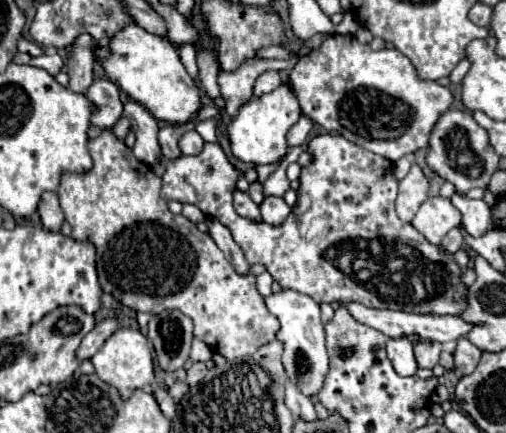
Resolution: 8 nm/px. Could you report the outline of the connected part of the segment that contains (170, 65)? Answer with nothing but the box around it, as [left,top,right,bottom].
[99,25,201,125]

